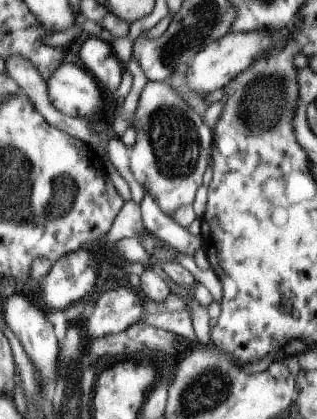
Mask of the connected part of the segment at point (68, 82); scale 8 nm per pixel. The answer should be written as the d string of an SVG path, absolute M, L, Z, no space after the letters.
M64 61L47 79L46 87L52 105L67 116L87 119L103 108L104 98L93 77Z

